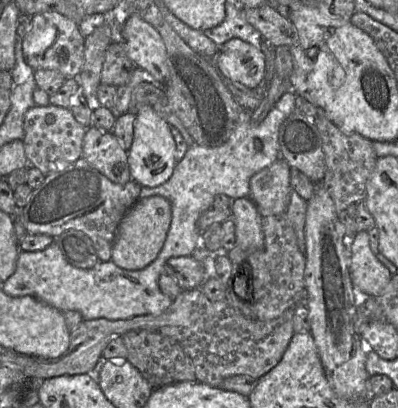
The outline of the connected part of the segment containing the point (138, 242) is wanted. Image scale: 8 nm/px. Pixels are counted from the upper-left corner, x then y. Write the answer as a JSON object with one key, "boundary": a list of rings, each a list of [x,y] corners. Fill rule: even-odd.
{"boundary":[[[155,195],[138,199],[121,220],[112,246],[111,260],[126,270],[141,270],[153,262],[161,251],[170,227],[171,203]]]}

